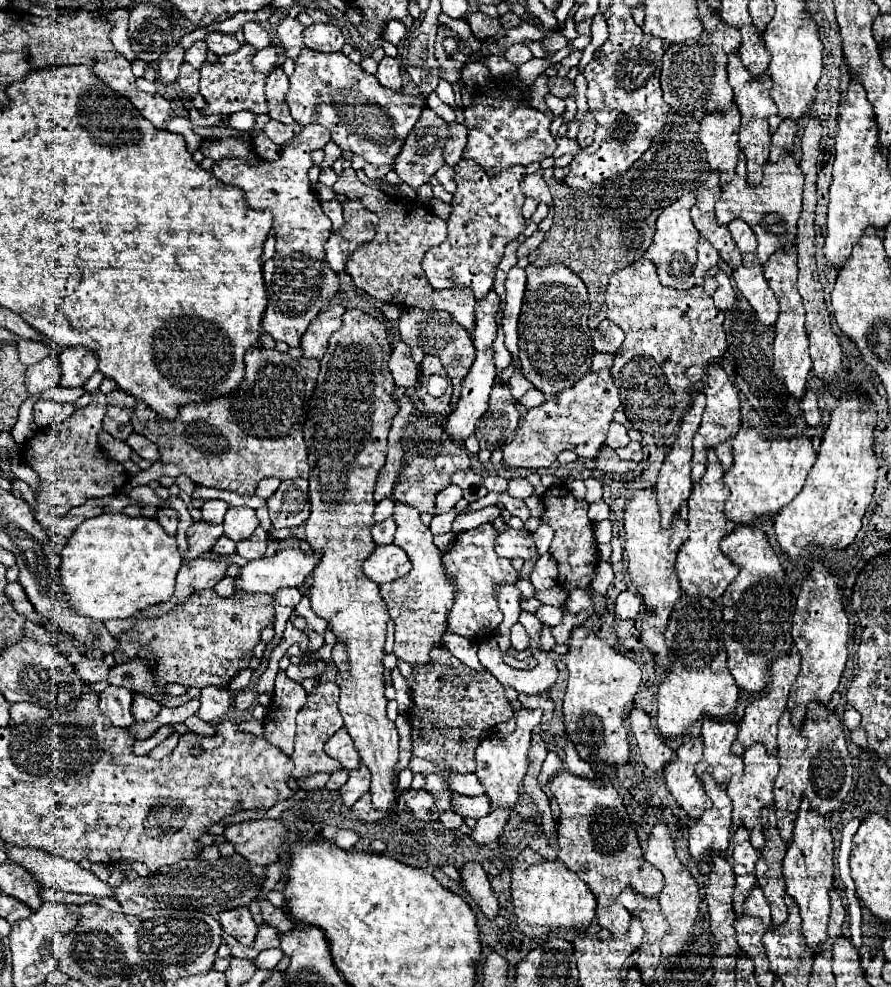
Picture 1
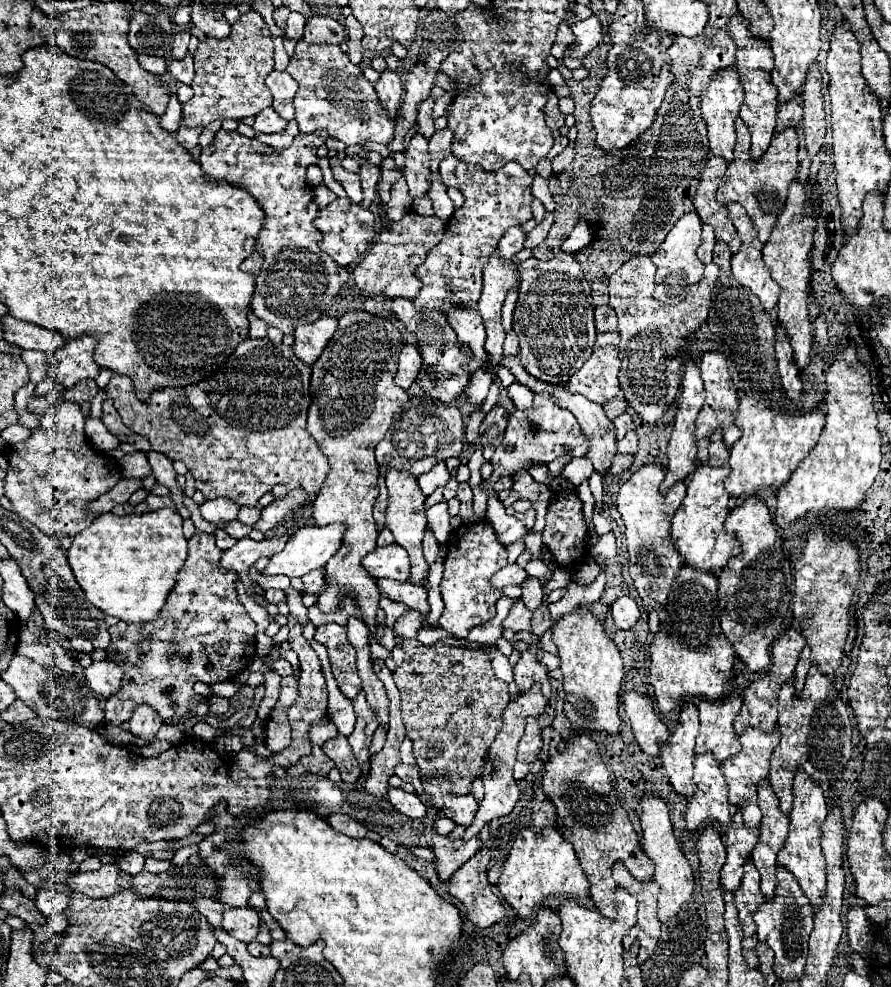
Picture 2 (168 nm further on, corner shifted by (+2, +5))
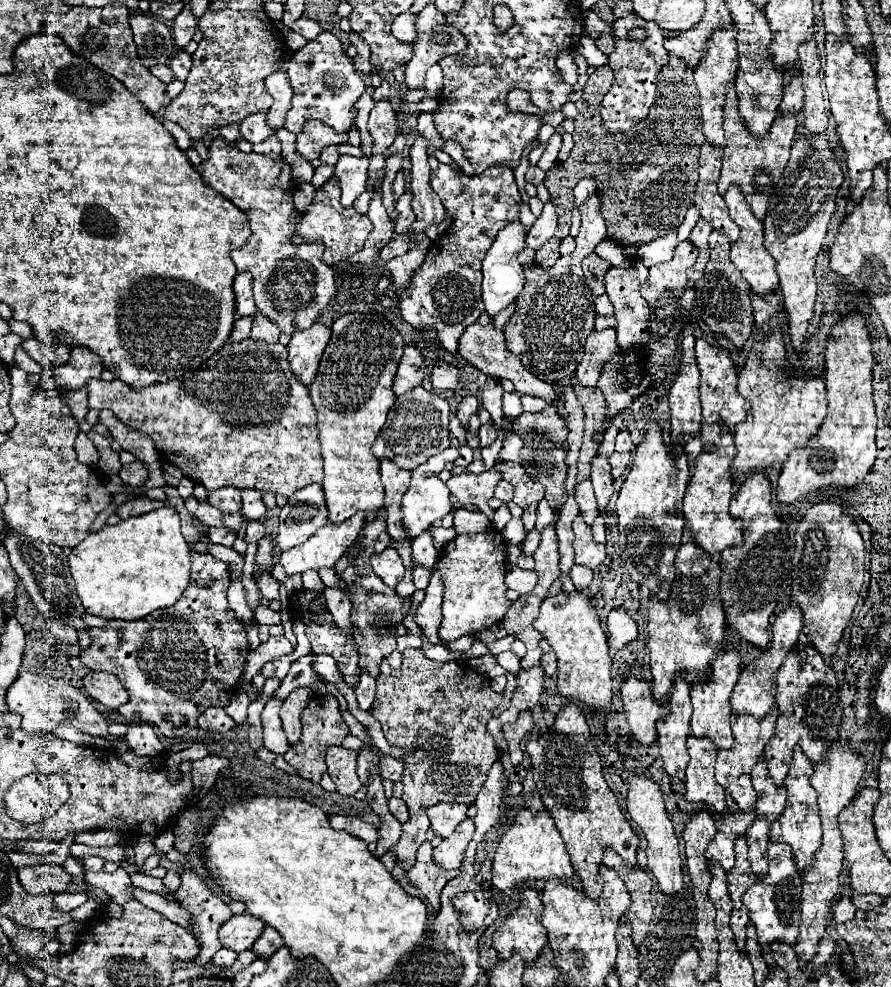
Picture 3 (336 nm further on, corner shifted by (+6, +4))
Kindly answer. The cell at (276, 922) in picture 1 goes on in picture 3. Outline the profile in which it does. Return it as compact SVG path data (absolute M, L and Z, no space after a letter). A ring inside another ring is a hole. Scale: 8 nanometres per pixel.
M266 927L264 933L260 935L260 939L254 943L252 951L256 953L258 959L266 961L268 957L272 957L272 953L276 953L276 949L280 949L284 945L280 933L276 933L272 927Z

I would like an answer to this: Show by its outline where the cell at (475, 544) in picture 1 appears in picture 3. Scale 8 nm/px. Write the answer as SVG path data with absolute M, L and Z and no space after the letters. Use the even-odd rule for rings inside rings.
M490 529L476 535L458 535L444 547L434 569L444 581L444 619L440 627L442 641L456 641L462 635L484 631L504 619L512 601L506 597L508 587L504 583L506 543L498 531Z

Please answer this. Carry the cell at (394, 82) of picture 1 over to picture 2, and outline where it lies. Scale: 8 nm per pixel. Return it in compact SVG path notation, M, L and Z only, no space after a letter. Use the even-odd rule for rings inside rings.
M384 70L380 80L374 82L374 88L376 88L376 94L382 102L384 108L388 108L390 116L396 114L396 110L400 108L400 100L402 100L402 92L404 92L404 86L402 86L402 80L400 80L400 74L396 70Z

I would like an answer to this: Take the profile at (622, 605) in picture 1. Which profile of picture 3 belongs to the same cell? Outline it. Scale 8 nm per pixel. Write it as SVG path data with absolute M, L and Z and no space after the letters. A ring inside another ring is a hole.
M610 611L606 631L608 631L610 649L622 649L630 641L634 641L638 635L638 627L636 627L634 619L630 615L626 615L624 611Z

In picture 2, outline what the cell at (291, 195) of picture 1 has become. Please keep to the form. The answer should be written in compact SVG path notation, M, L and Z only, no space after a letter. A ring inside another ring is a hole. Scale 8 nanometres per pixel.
M218 130L214 136L214 142L206 146L200 156L200 166L206 178L210 180L224 178L228 182L240 184L258 200L258 204L266 212L266 222L258 234L258 244L256 244L256 248L264 254L264 264L260 274L256 276L256 292L250 302L250 308L260 320L264 320L268 326L282 330L284 334L292 334L298 324L314 322L316 318L320 318L324 310L328 308L328 304L332 302L332 298L348 280L348 270L344 266L338 266L328 254L324 254L318 248L318 242L322 240L322 236L320 236L320 230L314 226L314 220L320 214L320 208L314 202L312 188L306 184L306 168L310 164L318 164L316 148L322 146L324 140L328 140L328 132L316 130L312 134L298 134L294 140L296 142L286 150L268 150L266 144L254 138L246 138L238 134L236 130L234 132Z

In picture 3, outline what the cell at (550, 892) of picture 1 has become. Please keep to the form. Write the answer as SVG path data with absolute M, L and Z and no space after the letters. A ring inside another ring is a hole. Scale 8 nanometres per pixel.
M522 809L512 827L502 835L500 843L498 843L498 849L494 853L494 859L492 859L492 885L500 891L504 891L506 895L512 895L516 885L526 881L526 879L570 879L574 875L574 869L570 865L570 855L564 847L564 841L550 817L550 813L544 809L544 811L538 811L538 813L532 813L530 809Z

